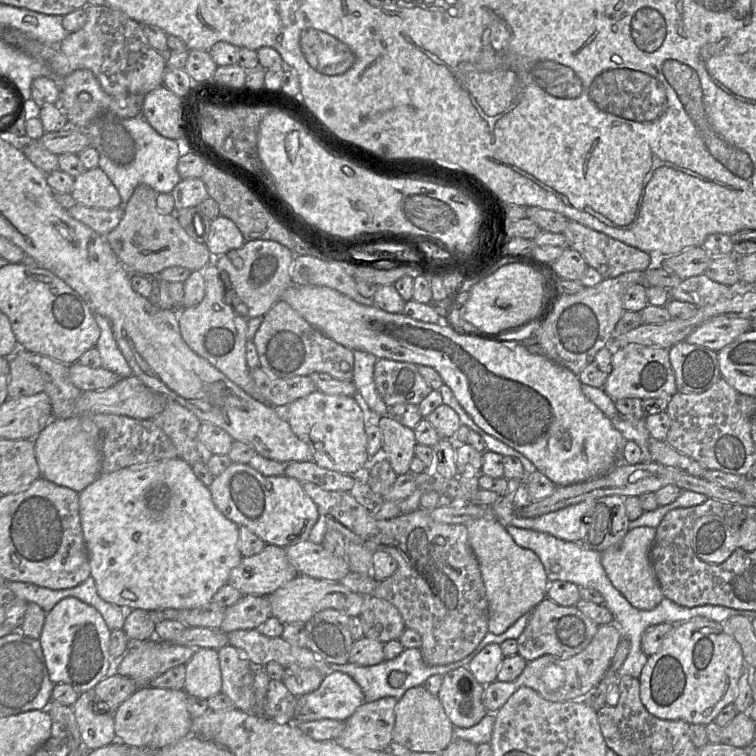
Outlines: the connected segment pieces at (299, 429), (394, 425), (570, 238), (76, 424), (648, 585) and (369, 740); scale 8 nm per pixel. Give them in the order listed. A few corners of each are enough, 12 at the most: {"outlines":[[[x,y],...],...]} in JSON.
{"outlines":[[[316,390],[282,412],[318,466],[369,468],[355,398]],[[378,417],[381,454],[398,476],[410,471],[417,444],[414,430]],[[569,221],[562,233],[603,279],[645,272],[656,257]],[[91,418],[52,419],[40,477],[80,493],[101,475]],[[656,528],[601,552],[611,583],[638,610],[664,598],[650,560]],[[397,702],[361,704],[335,741],[347,749],[384,750]]]}

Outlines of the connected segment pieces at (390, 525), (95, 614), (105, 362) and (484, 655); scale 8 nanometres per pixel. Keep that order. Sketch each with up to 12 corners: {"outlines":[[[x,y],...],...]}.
{"outlines":[[[301,485],[326,531],[396,571],[372,595],[450,664],[488,632],[465,524],[421,507],[376,520],[350,492]],[[74,597],[46,613],[39,637],[52,683],[78,694],[114,668],[110,633]],[[93,315],[100,328],[95,348],[101,367],[121,378],[132,368],[116,343],[111,324]],[[486,645],[469,671],[486,687],[496,681],[504,658],[500,645]]]}

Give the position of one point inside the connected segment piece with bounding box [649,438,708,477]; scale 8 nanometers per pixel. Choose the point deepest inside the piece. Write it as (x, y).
(662, 453)

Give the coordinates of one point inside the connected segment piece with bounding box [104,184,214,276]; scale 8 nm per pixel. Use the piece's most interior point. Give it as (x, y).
(146, 242)

